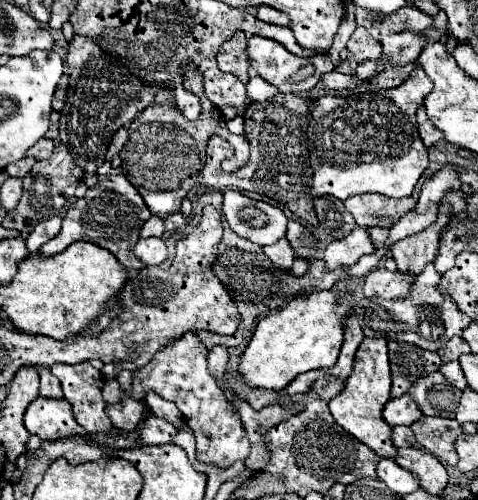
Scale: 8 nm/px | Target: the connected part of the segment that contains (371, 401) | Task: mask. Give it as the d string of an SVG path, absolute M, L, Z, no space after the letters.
M365 337L355 353L355 367L345 381L343 391L329 401L329 411L335 417L335 421L351 433L361 443L369 445L379 457L395 457L397 449L389 441L391 427L383 421L381 413L391 393L391 369L389 369L388 345L385 339L369 339Z

